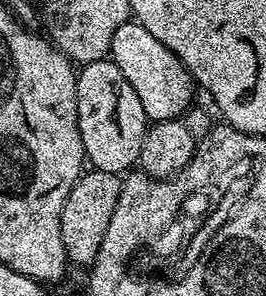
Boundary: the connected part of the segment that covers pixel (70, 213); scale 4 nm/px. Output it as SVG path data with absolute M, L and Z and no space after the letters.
M97 169L87 170L76 181L76 185L72 185L72 193L68 193L68 201L64 201L64 209L60 213L60 241L64 241L64 253L71 264L79 263L86 269L97 257L116 209L121 187L122 179L119 176Z

